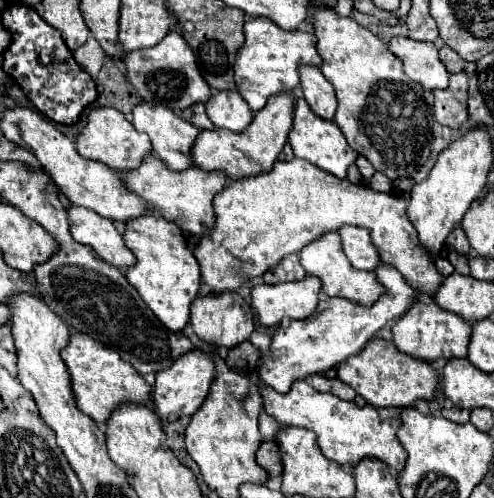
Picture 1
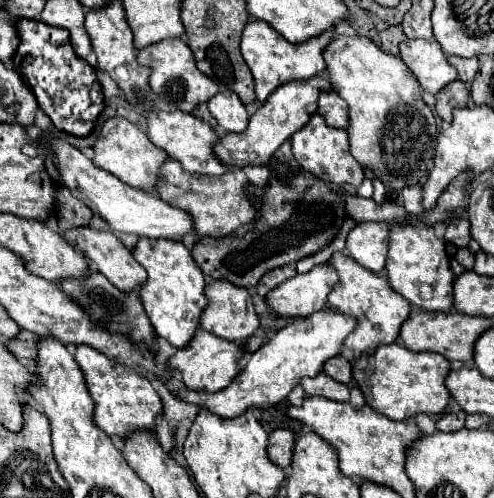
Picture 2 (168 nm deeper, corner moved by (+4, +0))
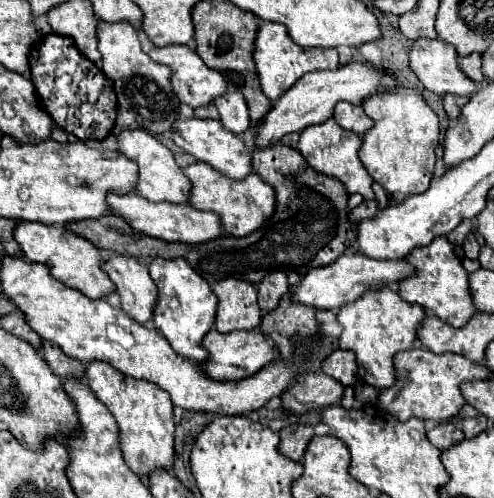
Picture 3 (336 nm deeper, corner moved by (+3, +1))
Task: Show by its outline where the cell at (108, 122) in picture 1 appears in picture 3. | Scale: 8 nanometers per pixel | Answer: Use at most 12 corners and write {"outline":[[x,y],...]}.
{"outline":[[122,130],[120,152],[140,166],[136,192],[188,202],[192,182],[144,130]]}

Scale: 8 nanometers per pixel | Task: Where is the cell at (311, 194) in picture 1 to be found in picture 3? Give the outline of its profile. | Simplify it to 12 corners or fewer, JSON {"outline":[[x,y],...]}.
{"outline":[[440,236],[406,256],[410,304],[454,328],[478,310],[468,272]]}

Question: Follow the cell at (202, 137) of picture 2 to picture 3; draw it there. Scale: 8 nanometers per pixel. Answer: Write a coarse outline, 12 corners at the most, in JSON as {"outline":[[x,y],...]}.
{"outline":[[178,120],[174,142],[232,180],[252,152],[220,120]]}

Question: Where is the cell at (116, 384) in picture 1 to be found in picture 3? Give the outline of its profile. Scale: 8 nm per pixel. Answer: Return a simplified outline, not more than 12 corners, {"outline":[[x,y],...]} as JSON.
{"outline":[[104,362],[86,382],[112,412],[128,468],[144,482],[174,466],[164,390]]}

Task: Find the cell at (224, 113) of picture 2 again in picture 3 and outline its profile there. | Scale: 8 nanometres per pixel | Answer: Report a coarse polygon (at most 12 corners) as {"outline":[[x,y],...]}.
{"outline":[[228,90],[216,98],[220,122],[234,134],[250,128],[244,96]]}

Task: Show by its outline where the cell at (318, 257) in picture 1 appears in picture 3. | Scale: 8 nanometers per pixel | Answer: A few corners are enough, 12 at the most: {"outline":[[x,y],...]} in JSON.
{"outline":[[388,286],[344,304],[340,348],[374,388],[396,382],[394,356],[426,312]]}

